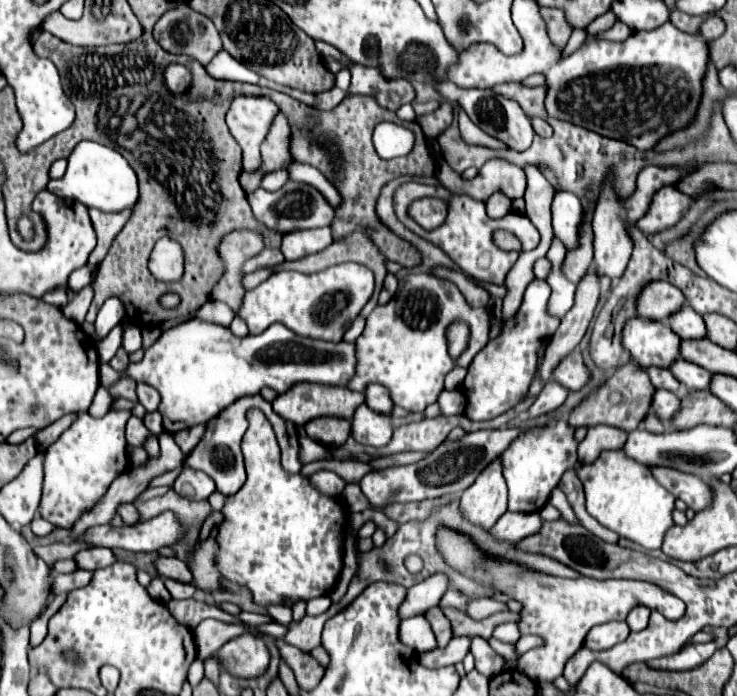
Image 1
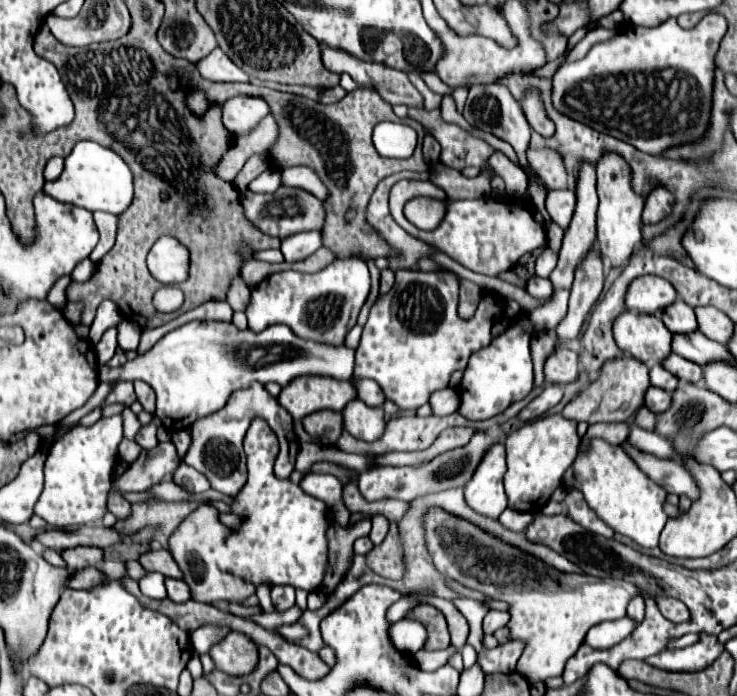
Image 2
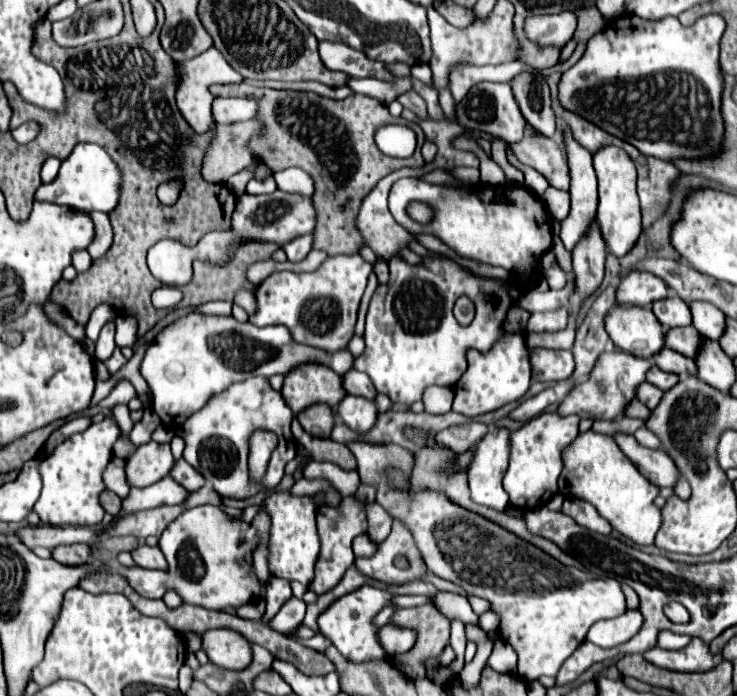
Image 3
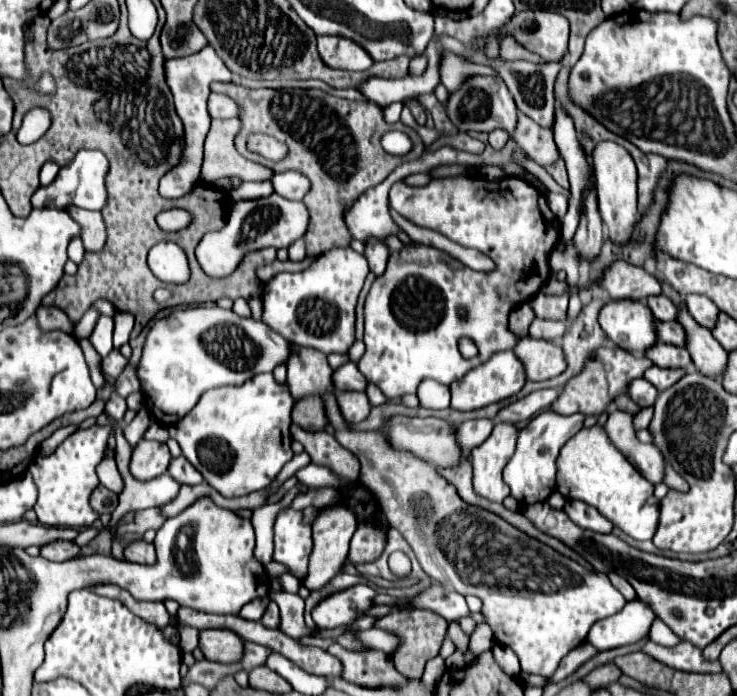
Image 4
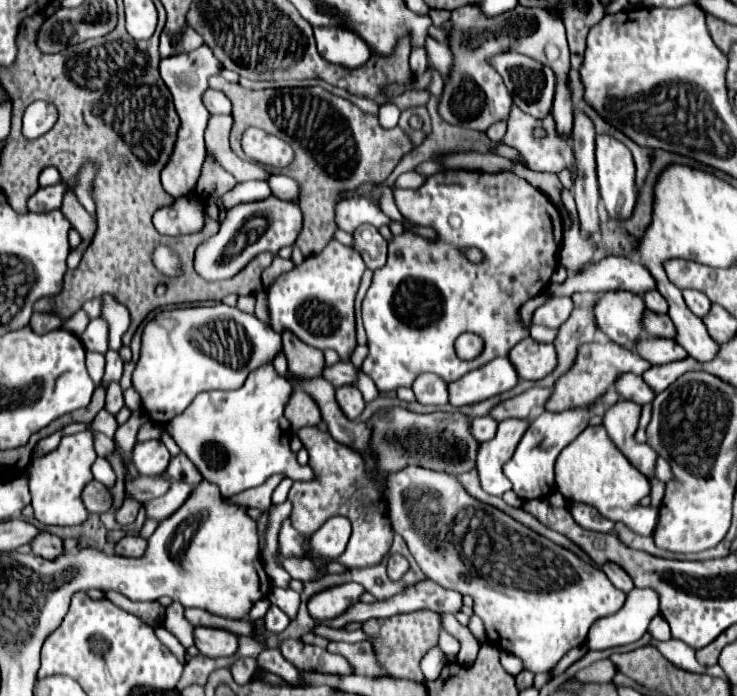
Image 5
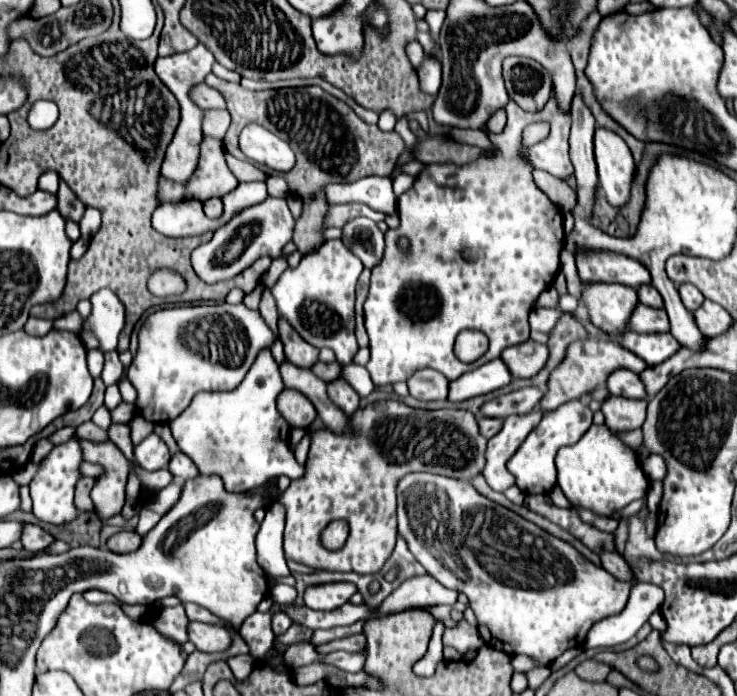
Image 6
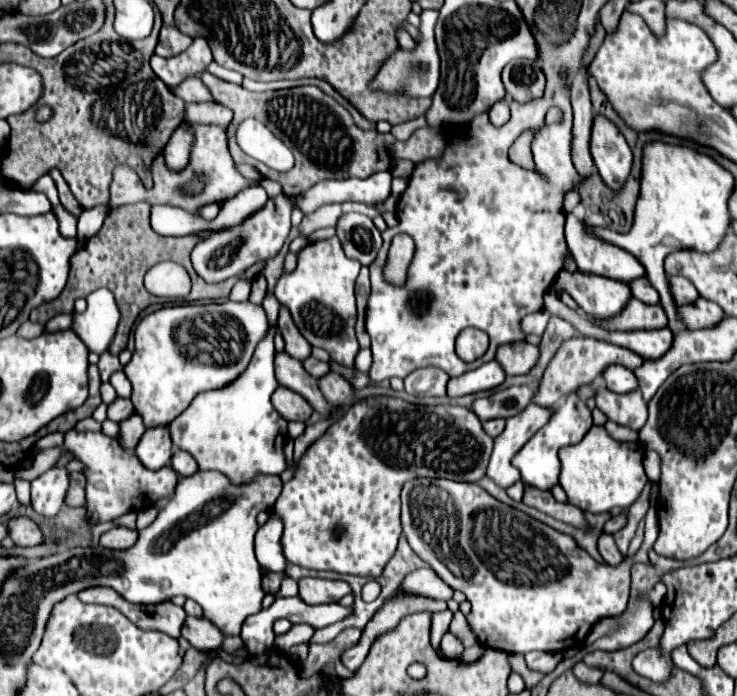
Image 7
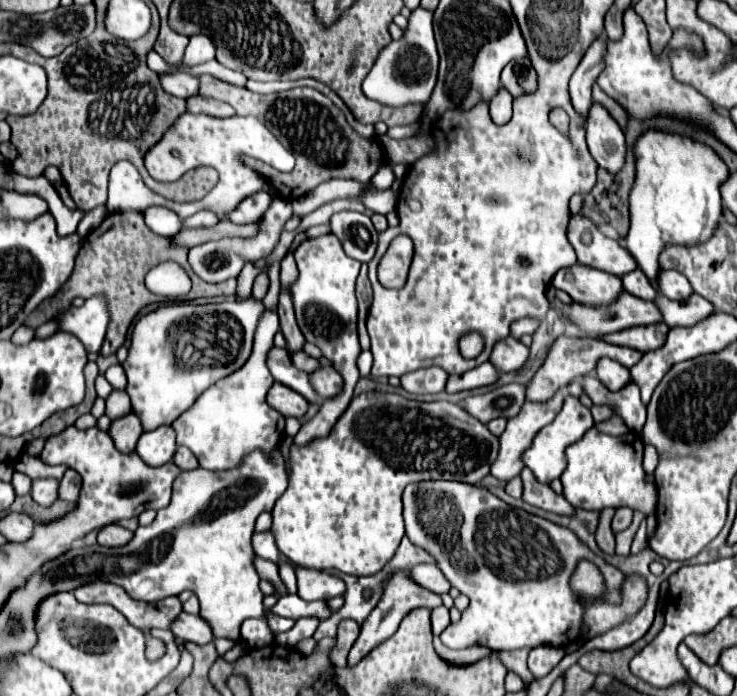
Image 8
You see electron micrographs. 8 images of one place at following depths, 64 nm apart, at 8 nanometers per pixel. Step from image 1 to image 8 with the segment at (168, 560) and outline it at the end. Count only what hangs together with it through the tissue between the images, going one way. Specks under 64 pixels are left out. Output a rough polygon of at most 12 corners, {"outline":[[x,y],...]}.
{"outline":[[120,524],[102,526],[100,546],[124,546],[132,532]]}

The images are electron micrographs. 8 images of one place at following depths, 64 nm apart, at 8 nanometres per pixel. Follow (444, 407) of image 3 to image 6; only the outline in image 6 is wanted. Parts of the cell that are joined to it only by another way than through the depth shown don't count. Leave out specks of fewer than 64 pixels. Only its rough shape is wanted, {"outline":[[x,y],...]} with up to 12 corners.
{"outline":[[426,368],[408,378],[418,400],[446,400],[448,380]]}

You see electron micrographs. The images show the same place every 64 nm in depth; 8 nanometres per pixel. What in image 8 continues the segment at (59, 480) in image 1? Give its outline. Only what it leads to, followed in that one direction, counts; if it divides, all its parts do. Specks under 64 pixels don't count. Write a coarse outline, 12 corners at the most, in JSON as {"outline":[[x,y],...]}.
{"outline":[[58,480],[32,482],[32,498],[42,506],[56,500]]}

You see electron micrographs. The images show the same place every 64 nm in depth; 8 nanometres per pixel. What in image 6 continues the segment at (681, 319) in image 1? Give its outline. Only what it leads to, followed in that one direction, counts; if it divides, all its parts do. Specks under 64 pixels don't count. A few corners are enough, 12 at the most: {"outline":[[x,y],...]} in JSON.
{"outline":[[642,284],[638,300],[652,308],[662,308],[662,296],[654,286]]}

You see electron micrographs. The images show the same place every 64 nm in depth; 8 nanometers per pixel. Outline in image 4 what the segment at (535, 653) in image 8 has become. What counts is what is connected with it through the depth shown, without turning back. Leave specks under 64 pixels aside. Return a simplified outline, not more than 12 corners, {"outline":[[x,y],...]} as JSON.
{"outline":[[494,644],[496,662],[506,674],[518,676],[518,658],[510,648]]}

